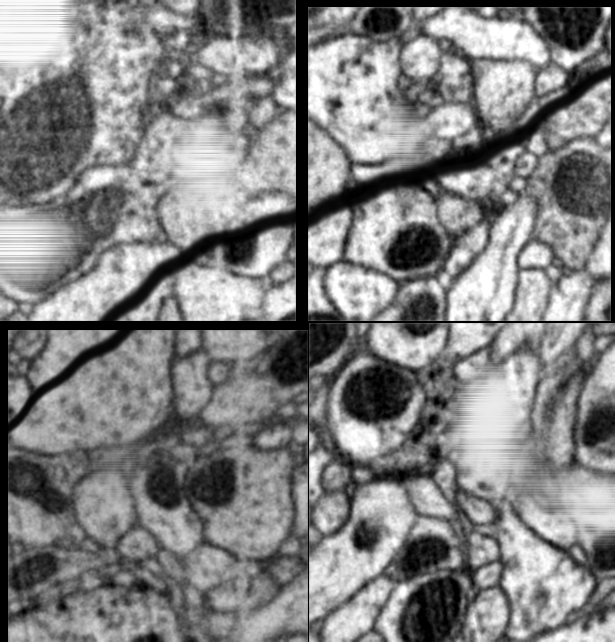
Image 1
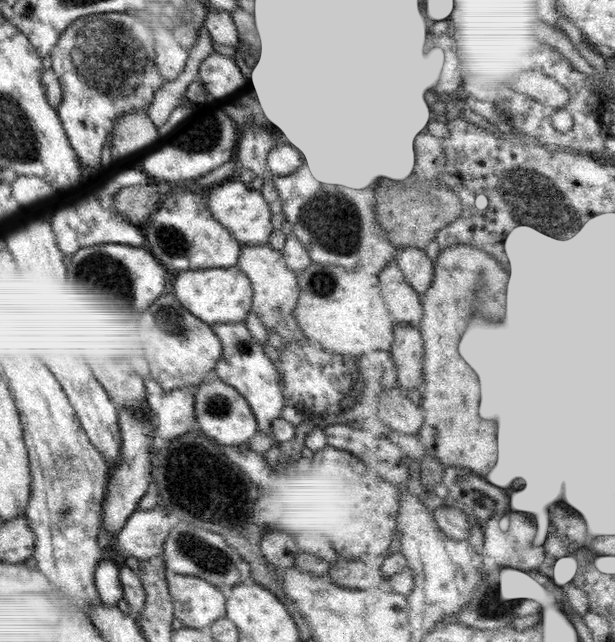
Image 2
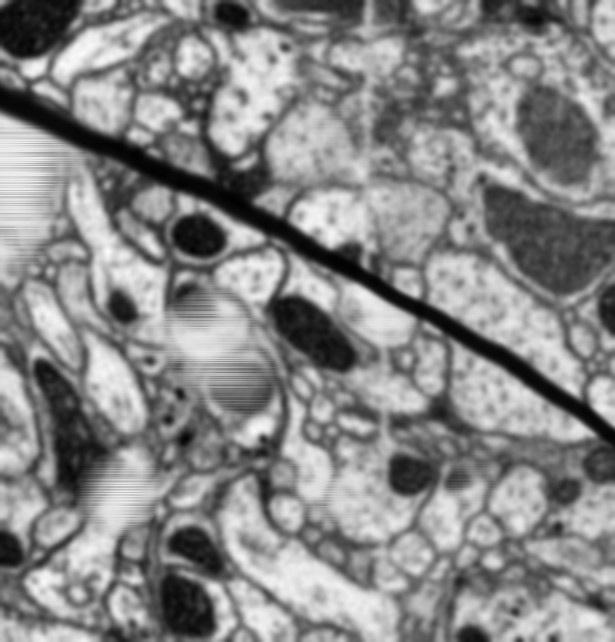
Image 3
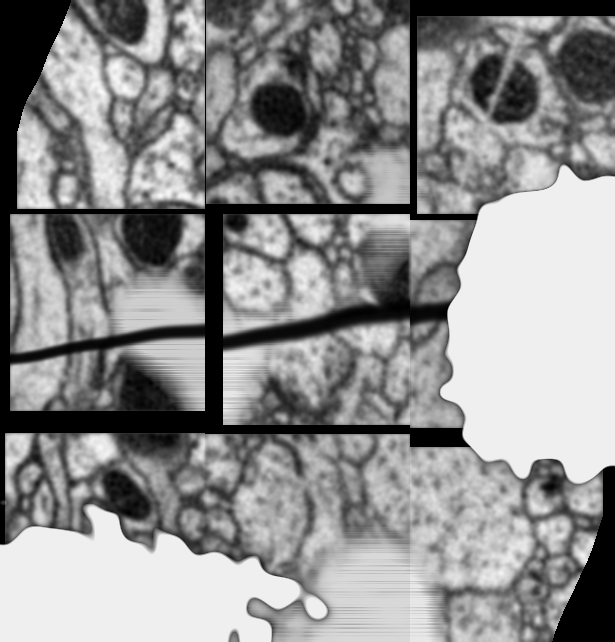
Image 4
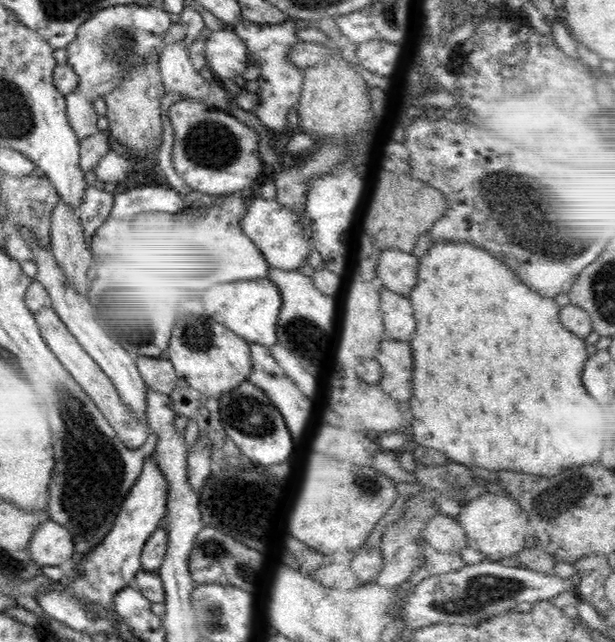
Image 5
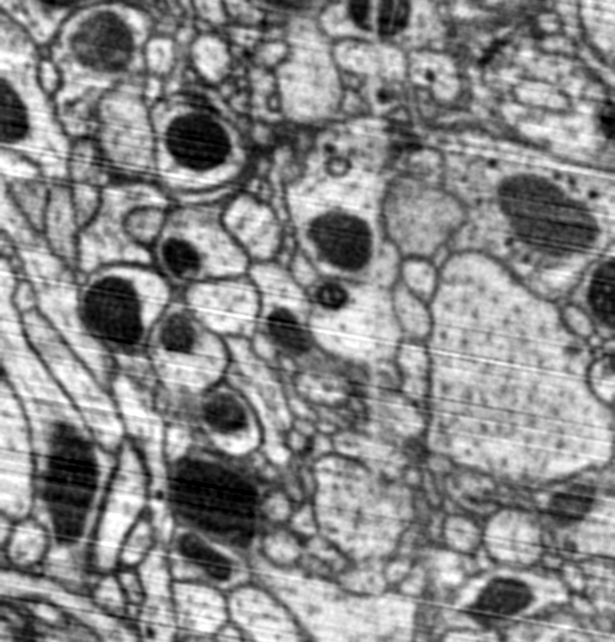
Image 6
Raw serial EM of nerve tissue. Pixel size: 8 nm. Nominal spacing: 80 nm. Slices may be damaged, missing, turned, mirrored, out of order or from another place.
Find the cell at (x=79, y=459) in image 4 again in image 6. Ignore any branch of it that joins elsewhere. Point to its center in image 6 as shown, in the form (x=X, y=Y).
(x=139, y=541)

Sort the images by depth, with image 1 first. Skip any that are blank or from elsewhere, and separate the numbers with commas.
1, 3, 5, 6, 2, 4

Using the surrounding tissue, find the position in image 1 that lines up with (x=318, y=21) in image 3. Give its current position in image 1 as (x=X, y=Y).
(x=287, y=25)

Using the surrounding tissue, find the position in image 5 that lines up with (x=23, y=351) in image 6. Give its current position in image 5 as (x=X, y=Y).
(x=38, y=354)

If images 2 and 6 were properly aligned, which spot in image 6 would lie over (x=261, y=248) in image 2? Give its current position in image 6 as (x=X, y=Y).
(x=266, y=258)

